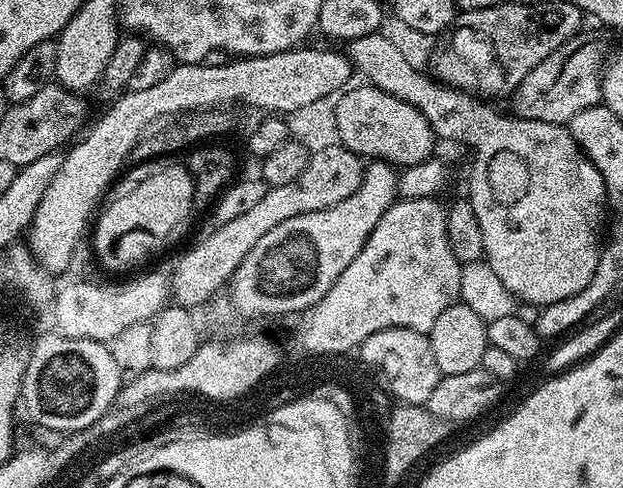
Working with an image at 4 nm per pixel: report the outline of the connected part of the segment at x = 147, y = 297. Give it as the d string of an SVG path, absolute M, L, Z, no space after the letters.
M146 273L143 277L134 277L131 281L126 281L123 285L97 285L94 281L74 281L71 285L66 285L57 290L52 302L54 309L54 321L57 332L66 337L76 339L92 339L93 341L104 341L109 343L113 337L120 335L124 327L132 327L132 323L150 321L160 310L166 308L168 298L171 296L170 282L167 274Z

